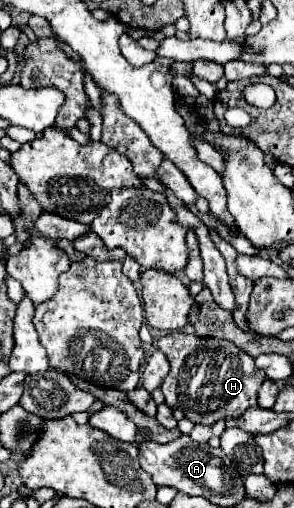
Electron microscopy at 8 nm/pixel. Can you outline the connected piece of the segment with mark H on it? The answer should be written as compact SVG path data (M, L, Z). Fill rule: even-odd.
M175 331L163 335L157 345L171 363L171 371L167 373L161 385L165 403L171 409L179 407L189 421L213 425L219 419L237 419L245 413L245 409L259 405L257 391L265 375L259 369L255 369L253 359L231 341L217 337L197 337L183 331ZM203 363L205 369L201 371Z

